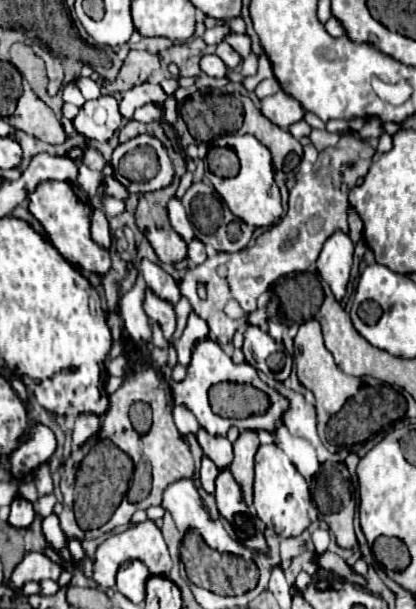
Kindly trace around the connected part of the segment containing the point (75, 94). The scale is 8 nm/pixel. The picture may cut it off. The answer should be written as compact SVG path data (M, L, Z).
M67 84L67 86L63 88L63 100L65 100L65 102L71 102L71 104L75 104L75 106L79 106L79 108L85 104L85 98L83 98L81 90L79 90L75 84Z

